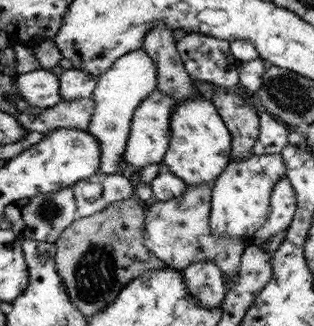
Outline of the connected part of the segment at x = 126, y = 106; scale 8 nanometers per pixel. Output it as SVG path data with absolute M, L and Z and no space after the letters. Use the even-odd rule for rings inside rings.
M142 47L118 58L109 70L96 79L96 82L91 95L95 103L94 113L87 131L92 132L100 142L102 165L99 173L114 174L120 167L122 155L125 155L124 149L128 149L129 133L137 107L157 89L157 63L149 56L147 49Z

